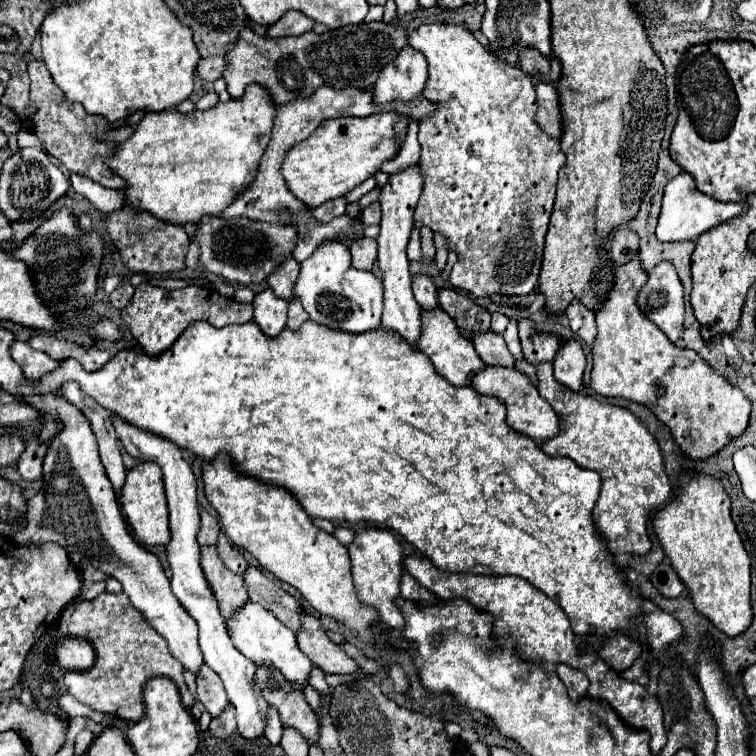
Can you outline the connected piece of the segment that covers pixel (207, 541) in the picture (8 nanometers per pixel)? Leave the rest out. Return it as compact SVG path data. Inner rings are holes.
M204 508L200 510L200 532L198 532L198 544L200 546L216 546L220 526L214 516L210 516Z

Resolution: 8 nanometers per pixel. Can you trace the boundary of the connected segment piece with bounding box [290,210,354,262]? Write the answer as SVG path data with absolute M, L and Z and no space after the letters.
M306 210L306 212L292 216L290 224L294 224L298 230L298 244L292 252L298 262L304 262L308 256L312 256L316 246L324 240L336 238L340 234L344 234L344 236L354 234L354 220L350 220L346 214L328 224L320 224L318 220L312 218L310 210Z

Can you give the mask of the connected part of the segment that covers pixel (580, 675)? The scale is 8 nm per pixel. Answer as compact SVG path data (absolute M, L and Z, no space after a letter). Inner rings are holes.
M558 664L556 674L562 680L562 684L566 686L566 690L568 690L568 694L570 694L572 700L580 700L580 698L586 696L586 690L588 690L590 682L588 682L588 678L586 678L584 672L580 672L576 668L570 668L566 664Z

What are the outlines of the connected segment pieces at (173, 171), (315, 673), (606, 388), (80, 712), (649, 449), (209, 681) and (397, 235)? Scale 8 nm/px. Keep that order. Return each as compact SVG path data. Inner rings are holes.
M254 84L252 88L248 88L248 92L244 94L244 100L228 100L228 102L218 102L214 108L210 110L194 110L194 112L188 112L188 114L182 114L178 110L162 110L162 112L148 112L138 128L134 130L134 134L126 140L126 142L120 142L118 148L116 148L116 156L110 156L108 158L108 166L120 176L124 178L126 182L126 190L124 190L124 204L132 206L134 210L142 210L142 212L150 212L154 218L162 220L162 222L170 222L170 224L188 224L188 222L194 222L198 224L202 220L202 216L210 214L210 216L216 216L216 214L222 214L254 180L256 180L256 172L258 172L258 166L260 166L260 160L262 160L262 154L270 142L270 134L272 134L272 124L274 124L274 116L276 116L276 110L272 108L272 104L268 104L268 92L264 92L264 88L260 88L258 84Z
M314 668L314 670L312 670L312 676L310 676L310 682L308 682L308 684L314 686L316 690L320 690L326 698L332 696L332 688L326 684L326 680L324 680L324 672L322 672L320 668Z
M638 260L616 268L616 284L604 308L596 312L598 336L592 348L592 388L600 396L626 398L648 406L658 420L670 428L682 452L694 460L708 458L746 430L750 400L696 352L672 344L664 332L640 312L636 296L644 280L648 280L648 276Z
M70 694L60 696L60 698L58 698L58 704L60 704L60 708L62 708L70 718L72 718L72 716L86 716L86 718L94 720L96 724L100 724L104 718L108 718L106 714L102 714L102 712L90 708L90 706L84 706L84 704L78 702L76 698L72 698Z
M538 364L536 368L540 380L538 390L560 416L558 436L546 440L542 450L548 456L566 456L582 468L600 472L602 492L594 508L594 522L598 532L604 536L608 548L614 554L648 554L652 548L648 536L648 520L662 508L672 490L656 438L630 410L602 404L592 396L572 392L558 384L552 376L552 364Z
M204 666L200 670L200 676L196 676L196 684L198 684L198 700L210 712L212 718L218 718L228 706L228 696L220 676L212 668Z
M414 164L402 172L390 174L386 186L380 194L380 206L382 206L382 224L380 224L380 236L378 236L378 264L384 274L384 328L398 334L404 342L408 342L412 348L416 348L416 342L422 332L422 308L416 302L412 294L412 274L408 270L408 258L406 258L406 246L410 240L410 232L414 226L412 214L414 206L422 194L424 188L424 176L420 170L420 164Z

